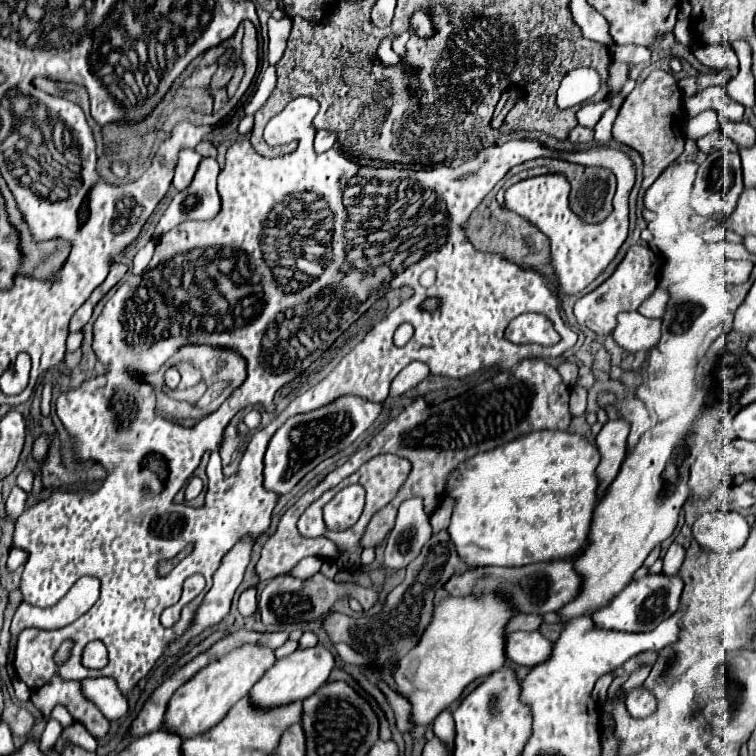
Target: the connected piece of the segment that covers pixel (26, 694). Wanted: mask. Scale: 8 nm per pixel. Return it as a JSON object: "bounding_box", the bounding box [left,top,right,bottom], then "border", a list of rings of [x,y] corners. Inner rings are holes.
{"bounding_box":[12,677,32,702],"border":[[[17,677],[12,680],[12,686],[14,688],[14,692],[16,692],[16,698],[20,700],[20,702],[26,702],[26,700],[30,700],[32,691],[22,680],[18,680]]]}

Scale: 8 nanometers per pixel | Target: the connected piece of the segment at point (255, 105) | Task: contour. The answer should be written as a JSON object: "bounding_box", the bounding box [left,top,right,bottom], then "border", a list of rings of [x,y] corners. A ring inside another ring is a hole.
{"bounding_box":[244,66,276,114],"border":[[[268,66],[268,68],[260,74],[260,78],[258,78],[258,82],[256,82],[256,90],[254,90],[252,100],[244,106],[244,112],[246,112],[246,114],[254,114],[258,108],[264,106],[266,98],[268,98],[270,92],[274,90],[274,82],[276,82],[274,66]]]}

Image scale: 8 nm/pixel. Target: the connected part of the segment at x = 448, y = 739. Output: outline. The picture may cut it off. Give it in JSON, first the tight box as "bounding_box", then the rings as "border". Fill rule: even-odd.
{"bounding_box":[432,710,454,748],"border":[[[442,710],[442,714],[434,720],[432,730],[444,744],[448,744],[450,748],[454,746],[454,720],[452,720],[452,712],[450,710]]]}

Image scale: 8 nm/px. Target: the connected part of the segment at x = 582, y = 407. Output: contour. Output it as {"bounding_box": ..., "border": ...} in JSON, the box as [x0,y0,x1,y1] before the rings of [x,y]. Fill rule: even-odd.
{"bounding_box":[570,388,588,416],"border":[[[572,388],[572,394],[570,394],[570,412],[572,416],[582,416],[586,412],[586,396],[588,396],[588,390],[586,388]]]}

